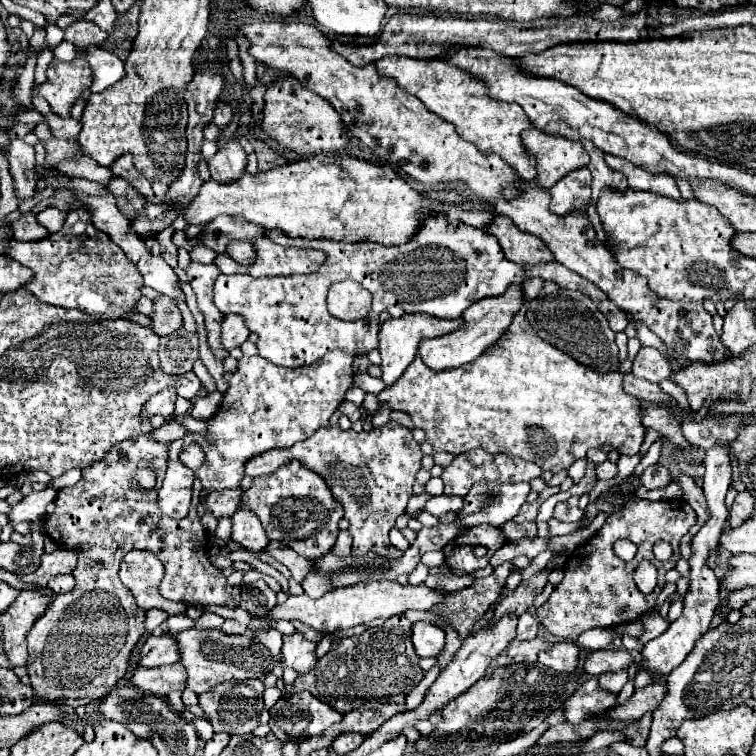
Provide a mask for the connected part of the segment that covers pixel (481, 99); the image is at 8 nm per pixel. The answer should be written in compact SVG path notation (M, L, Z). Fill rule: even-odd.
M386 56L376 62L376 68L382 76L396 78L398 86L422 100L430 112L438 114L446 122L452 122L460 138L476 144L476 148L480 148L484 154L496 152L516 172L520 180L536 178L536 164L520 140L520 132L524 128L530 128L532 124L522 108L518 108L518 104L498 102L490 98L486 84L474 80L474 76L470 76L470 72L466 72L464 68L454 68L452 64L446 64L442 60Z

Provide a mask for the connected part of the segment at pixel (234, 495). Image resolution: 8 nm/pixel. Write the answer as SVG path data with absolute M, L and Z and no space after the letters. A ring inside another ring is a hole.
M234 488L234 490L226 490L226 492L212 492L208 496L206 504L216 518L232 516L240 504L240 496L242 496L242 488Z

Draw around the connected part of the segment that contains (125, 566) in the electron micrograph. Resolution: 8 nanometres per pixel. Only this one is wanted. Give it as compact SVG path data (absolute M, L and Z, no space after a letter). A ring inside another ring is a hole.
M134 550L134 552L128 552L122 560L120 580L132 590L140 608L144 608L144 610L162 608L168 614L186 612L186 608L188 608L186 604L164 600L158 594L158 586L160 586L162 576L164 576L164 566L150 552Z

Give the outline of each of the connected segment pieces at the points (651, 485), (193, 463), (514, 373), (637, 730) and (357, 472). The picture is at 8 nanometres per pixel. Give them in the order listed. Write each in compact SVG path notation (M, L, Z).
M654 464L650 468L644 470L642 474L642 484L648 488L648 490L654 490L654 488L666 488L674 478L670 476L670 472L662 466L662 464Z
M194 444L194 446L186 448L186 450L180 454L180 460L182 460L188 468L198 470L198 468L202 466L202 462L204 462L204 456L202 456L202 450Z
M524 310L516 314L496 346L488 348L470 364L446 372L434 372L422 364L420 356L416 356L404 376L378 394L378 402L388 404L390 410L408 414L414 426L426 432L426 440L434 450L458 456L482 444L482 448L492 454L504 452L508 456L534 460L542 470L550 470L552 474L568 470L578 458L584 458L590 448L612 446L620 454L638 454L646 434L640 420L642 402L622 390L622 374L600 374L598 370L578 364L572 356L552 344L546 344L530 328Z
M646 714L646 716L642 716L638 722L630 724L630 726L624 730L628 742L634 744L634 746L646 746L648 732L650 732L650 724L652 724L652 714Z
M388 422L372 432L342 430L338 424L320 428L310 440L298 442L292 448L262 452L246 462L248 476L262 476L278 470L290 460L300 460L306 468L320 474L332 488L334 498L344 506L344 518L350 520L348 532L352 534L352 554L374 552L390 560L400 558L402 552L392 548L388 532L396 518L406 512L406 504L412 496L412 484L420 470L422 450L412 438L412 430Z

